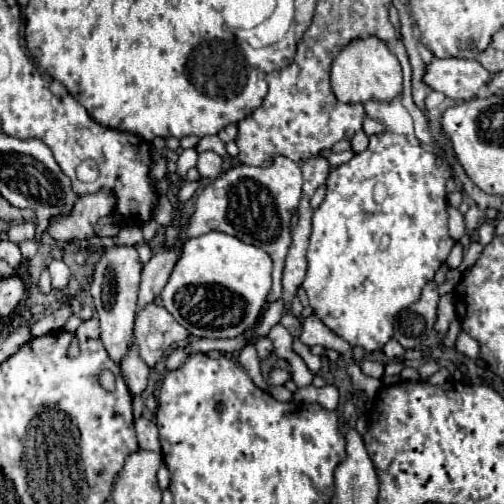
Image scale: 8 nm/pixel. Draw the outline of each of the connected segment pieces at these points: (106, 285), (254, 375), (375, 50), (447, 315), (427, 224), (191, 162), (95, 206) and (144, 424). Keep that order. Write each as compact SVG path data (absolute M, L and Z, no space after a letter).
M116 244L104 250L102 258L98 260L92 276L92 298L96 304L96 312L100 318L100 338L108 350L108 356L116 362L122 364L126 358L130 344L132 344L132 326L134 326L134 316L136 316L136 300L138 300L138 284L140 284L140 258L136 252L136 246L126 246L126 244Z
M252 342L246 344L246 346L240 350L238 364L248 372L248 376L252 378L252 382L254 382L258 388L262 388L262 390L268 388L268 382L264 380L264 376L262 376L262 372L260 372L260 360L258 360L258 356L256 356L256 350L254 350L254 344L252 344Z
M378 38L350 42L332 62L332 90L344 104L366 104L368 100L390 102L402 94L402 70L398 58Z
M446 294L440 298L440 304L438 304L438 320L436 320L436 332L440 336L444 336L448 332L448 326L450 322L456 320L456 310L454 310L454 298L452 294Z
M384 132L370 136L370 144L364 152L354 154L350 162L340 164L334 172L330 172L326 182L326 196L320 204L320 208L312 216L312 234L310 234L310 246L308 246L308 272L302 282L302 288L308 294L310 308L314 314L340 338L344 338L350 346L360 346L366 352L378 352L384 348L384 344L394 336L394 318L402 308L408 308L420 298L420 292L426 282L430 282L436 274L436 270L446 262L454 240L448 234L448 210L446 210L446 180L450 178L448 166L444 166L438 156L422 150L422 146L412 146L404 136Z
M192 148L190 150L182 150L182 154L178 156L178 162L176 162L176 176L178 176L178 180L186 178L186 172L196 166L196 160L198 160L196 150L192 150Z
M110 188L80 197L70 216L54 218L54 239L69 242L92 236L98 218L112 214L114 208L116 194Z
M138 418L136 420L136 434L138 434L138 444L142 450L154 450L160 452L160 442L158 442L158 428L154 422L148 418Z

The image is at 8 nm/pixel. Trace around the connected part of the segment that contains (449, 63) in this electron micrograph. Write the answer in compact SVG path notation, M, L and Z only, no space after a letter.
M434 58L430 66L426 66L424 82L448 98L454 100L470 100L478 94L478 90L488 84L492 74L480 66L478 60L464 58Z

